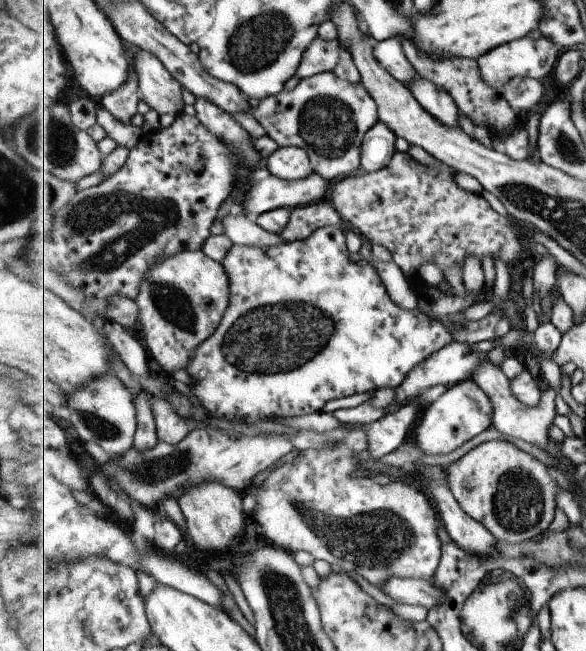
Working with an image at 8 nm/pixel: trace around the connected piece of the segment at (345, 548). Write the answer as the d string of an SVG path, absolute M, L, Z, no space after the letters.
M354 430L349 433L349 436L341 442L335 442L333 446L323 446L323 448L311 448L311 450L302 450L301 454L289 462L289 464L283 464L279 468L275 468L269 478L257 489L257 502L259 506L256 508L256 513L259 524L263 526L265 530L266 539L271 539L276 547L280 548L283 546L285 550L295 553L299 550L311 553L315 560L325 561L331 566L337 566L341 570L347 572L355 572L361 578L365 578L367 582L373 584L377 588L383 588L383 584L389 580L389 578L412 578L412 579L425 579L432 580L440 570L441 557L443 554L442 547L444 546L441 542L439 525L440 525L440 514L435 509L434 502L427 498L423 492L416 490L413 486L401 482L389 482L387 485L378 484L373 479L368 477L356 477L355 472L361 464L360 460L364 458L367 451L367 434L361 430Z

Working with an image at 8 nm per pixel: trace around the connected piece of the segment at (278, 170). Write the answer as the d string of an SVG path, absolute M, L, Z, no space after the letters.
M283 147L267 158L267 171L283 180L305 180L314 174L309 153L304 148Z

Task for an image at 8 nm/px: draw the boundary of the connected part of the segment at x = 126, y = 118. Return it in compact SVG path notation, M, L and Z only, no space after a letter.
M127 42L125 44L127 58L129 58L129 78L127 78L127 82L119 90L115 90L113 94L103 96L98 103L109 110L109 112L112 112L113 116L119 118L121 122L131 124L133 116L139 110L140 101L140 82L138 81L137 70L135 70L135 52L139 50L139 47Z

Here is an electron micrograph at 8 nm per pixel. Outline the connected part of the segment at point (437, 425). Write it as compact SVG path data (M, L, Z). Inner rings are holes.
M472 378L463 380L447 390L422 411L415 426L418 448L426 454L449 454L473 440L477 434L494 427L493 398Z

